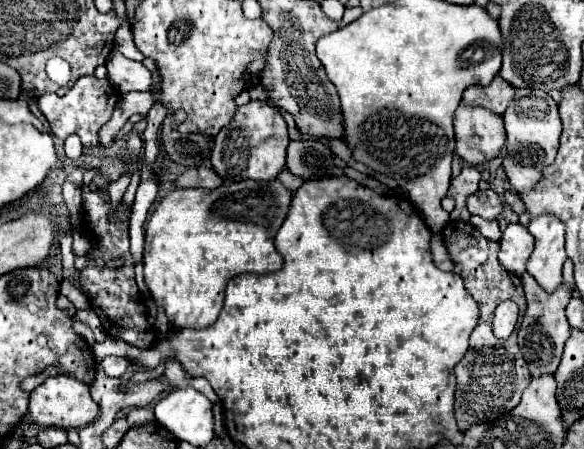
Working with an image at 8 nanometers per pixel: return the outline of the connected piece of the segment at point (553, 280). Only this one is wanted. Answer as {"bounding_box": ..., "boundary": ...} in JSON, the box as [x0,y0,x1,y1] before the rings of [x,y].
{"bounding_box":[526,214,568,292],"boundary":[[[544,214],[528,224],[528,232],[536,238],[536,246],[526,262],[526,272],[546,292],[554,292],[562,284],[562,264],[568,258],[564,250],[564,224]]]}

